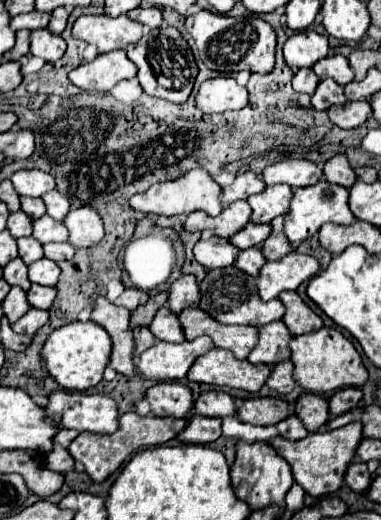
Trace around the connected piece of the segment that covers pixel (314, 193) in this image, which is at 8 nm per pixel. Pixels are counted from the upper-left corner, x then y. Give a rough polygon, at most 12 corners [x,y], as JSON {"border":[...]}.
{"border":[[328,181],[294,191],[284,231],[292,243],[324,223],[350,225],[348,189]]}

